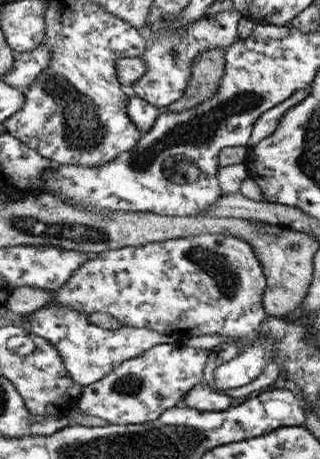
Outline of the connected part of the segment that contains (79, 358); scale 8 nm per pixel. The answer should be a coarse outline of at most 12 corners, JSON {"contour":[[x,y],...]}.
{"contour":[[41,307],[29,330],[64,358],[85,387],[159,344],[180,341],[148,327],[110,330],[87,313]]}

